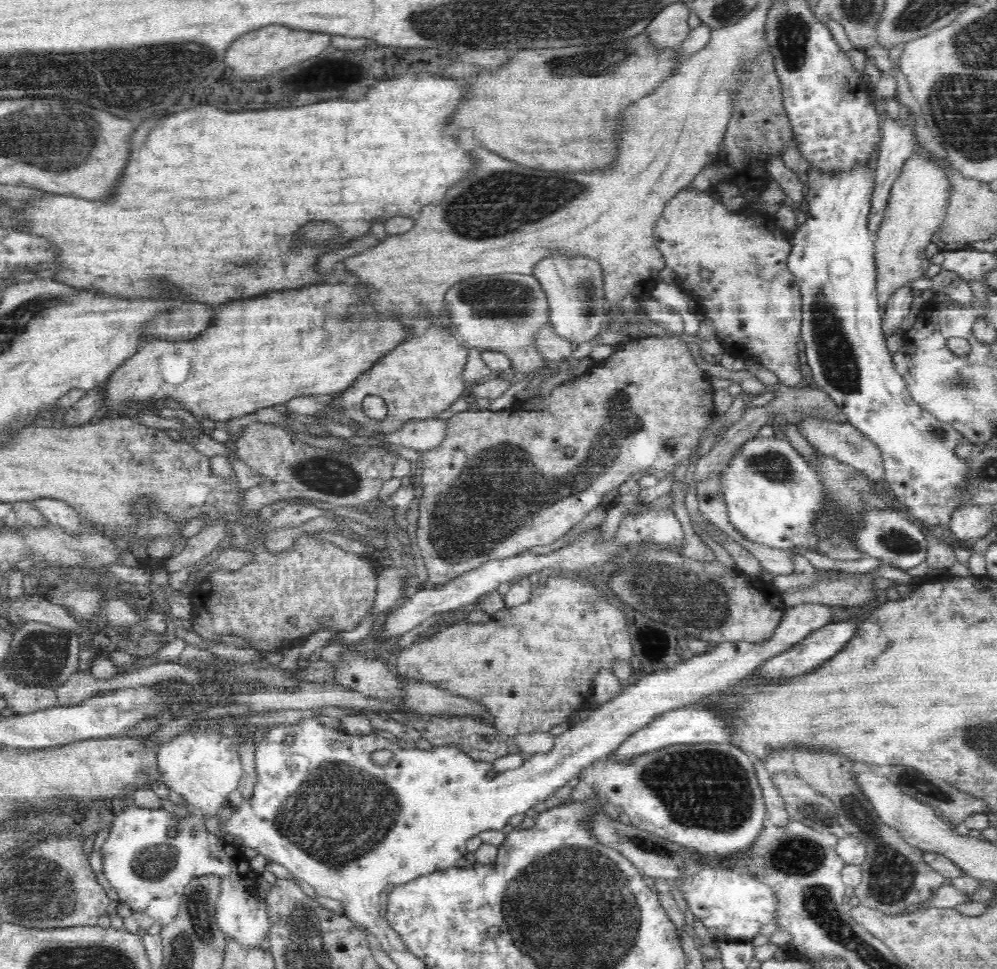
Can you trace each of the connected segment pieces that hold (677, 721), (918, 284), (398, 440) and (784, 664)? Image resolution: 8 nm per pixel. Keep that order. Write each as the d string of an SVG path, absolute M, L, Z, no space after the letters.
M703 706L680 707L676 710L662 713L644 728L634 732L608 758L612 759L614 763L628 763L629 761L634 761L635 757L665 748L670 744L726 743L724 742L724 732L727 732L727 730L725 730L725 724L724 726L722 724L727 720L723 716L720 716L720 718L712 718L712 716L719 716L719 714L708 712L707 708L703 708Z
M942 269L939 274L933 278L919 277L910 282L912 288L921 290L927 295L936 295L938 293L948 294L950 298L958 305L965 307L975 297L970 291L970 286L956 272L950 272Z
M424 419L410 420L399 431L392 432L391 436L380 436L381 444L396 444L410 450L422 453L424 450L436 448L446 436L446 420Z
M842 618L841 621L834 621L817 632L812 632L805 640L792 646L787 652L782 652L779 656L764 662L763 666L756 671L759 672L759 676L769 676L769 680L786 680L794 676L804 676L841 652L853 640L856 632L857 625L852 620Z

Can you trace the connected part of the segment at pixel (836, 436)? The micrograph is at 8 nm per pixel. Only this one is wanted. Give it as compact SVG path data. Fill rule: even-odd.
M804 417L796 423L802 436L824 456L835 458L844 464L850 465L857 471L861 471L867 478L876 482L878 487L886 490L885 468L881 459L879 448L867 436L861 434L852 423L835 423L826 419Z

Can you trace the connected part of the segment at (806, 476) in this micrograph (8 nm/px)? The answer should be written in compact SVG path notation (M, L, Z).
M772 433L746 440L719 475L730 523L746 539L772 548L814 550L820 542L814 518L826 510L826 491L820 475L788 441Z

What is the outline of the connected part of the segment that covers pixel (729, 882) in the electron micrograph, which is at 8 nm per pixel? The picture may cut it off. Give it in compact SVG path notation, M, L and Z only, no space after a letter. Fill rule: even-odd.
M696 862L696 866L686 866L686 872L680 880L680 890L684 894L684 900L688 904L686 910L690 914L700 918L702 924L718 938L718 940L752 940L756 934L761 934L762 926L772 922L777 916L776 906L779 898L775 890L768 883L764 883L752 873L734 872L730 868L724 870L712 870L716 874L704 874L710 872L708 866ZM704 878L716 878L718 882L700 882Z

